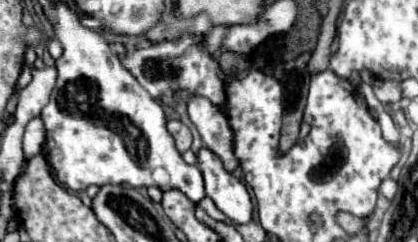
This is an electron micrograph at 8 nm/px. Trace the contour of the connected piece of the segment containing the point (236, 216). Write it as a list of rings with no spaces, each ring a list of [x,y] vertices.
[[[207,148],[199,150],[197,160],[205,178],[205,192],[215,202],[215,206],[235,224],[251,222],[253,202],[245,184],[225,172],[221,160]]]

